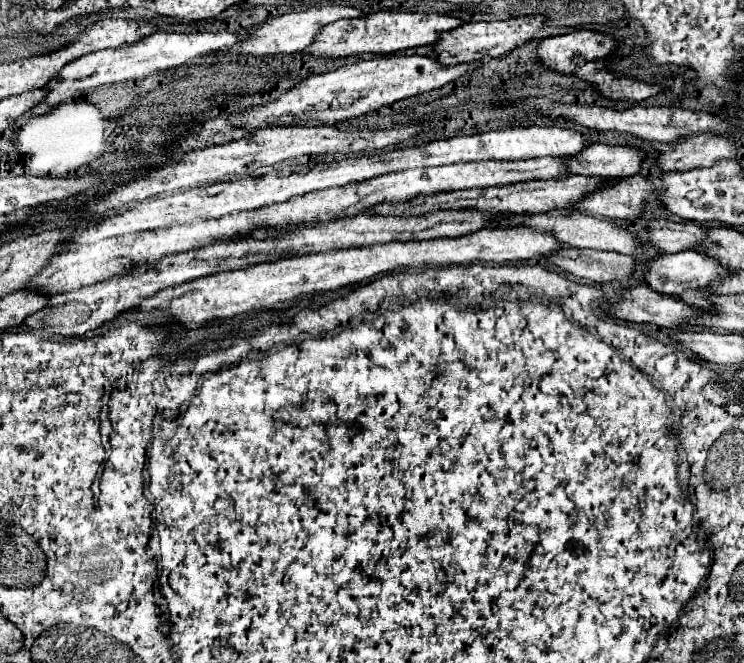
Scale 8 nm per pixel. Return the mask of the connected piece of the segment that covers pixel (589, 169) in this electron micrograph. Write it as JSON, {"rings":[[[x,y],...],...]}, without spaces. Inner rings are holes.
{"rings":[[[593,143],[577,153],[577,157],[563,157],[571,175],[587,177],[629,177],[639,173],[643,151],[633,147]]]}

